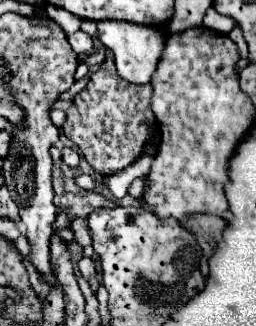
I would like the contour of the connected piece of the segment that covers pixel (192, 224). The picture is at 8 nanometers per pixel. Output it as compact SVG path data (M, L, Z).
M196 213L192 217L182 217L180 225L184 229L188 229L190 233L196 233L198 245L206 251L206 255L210 255L216 247L216 243L220 241L222 229L224 229L224 221L214 217L214 215L206 215L206 213Z

